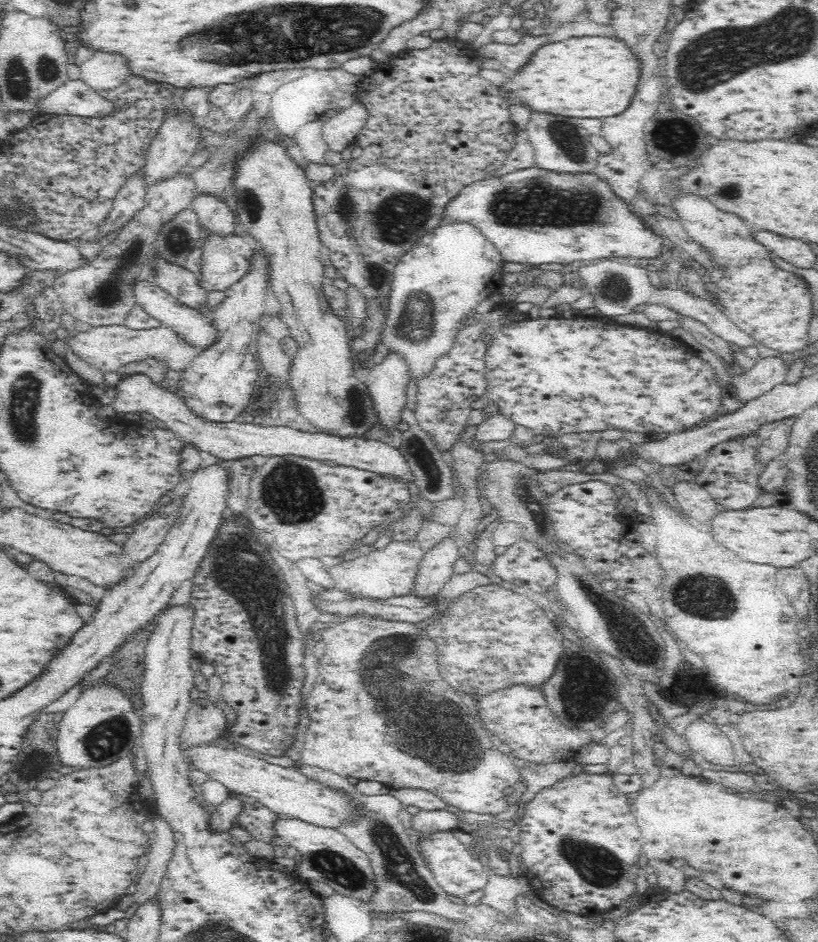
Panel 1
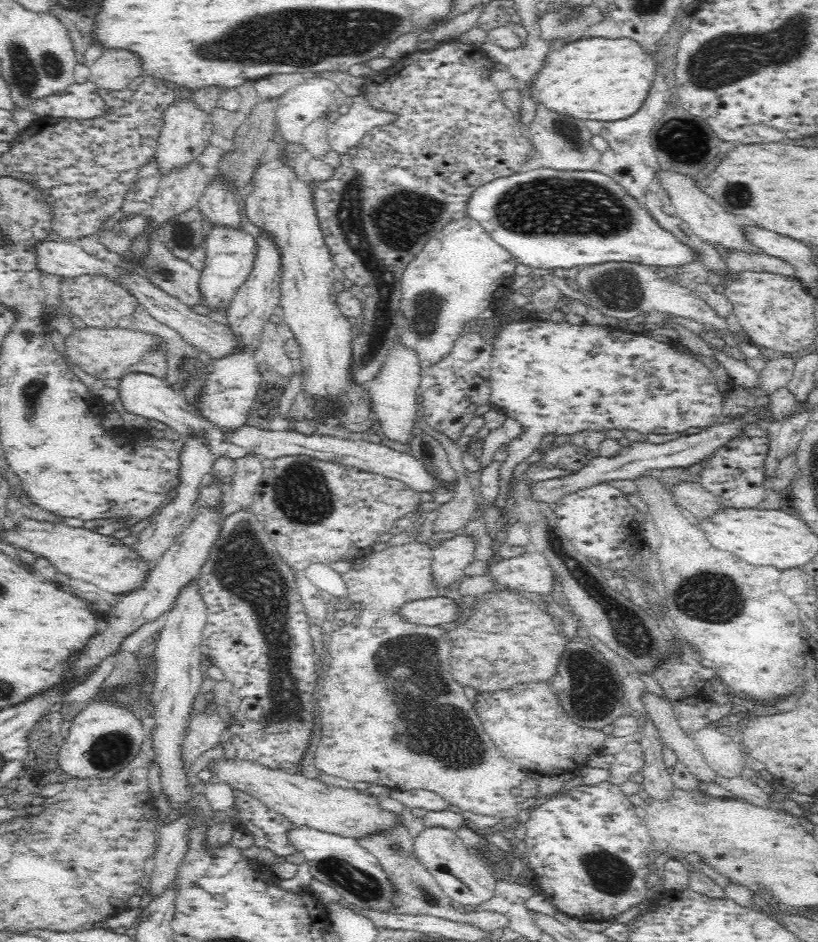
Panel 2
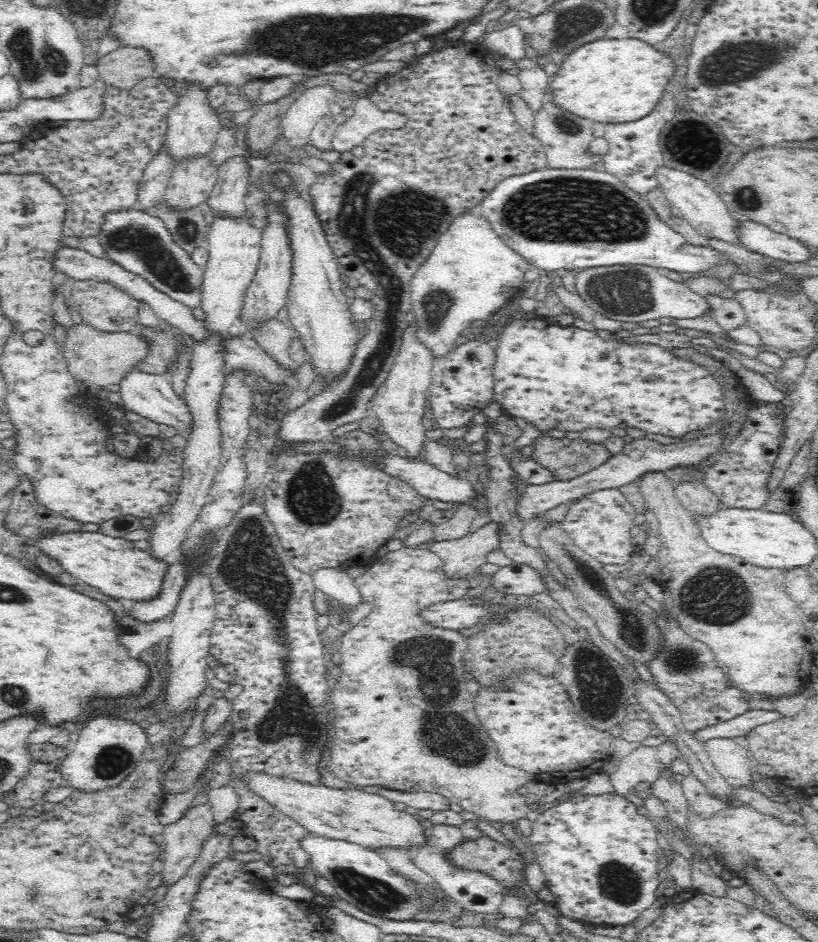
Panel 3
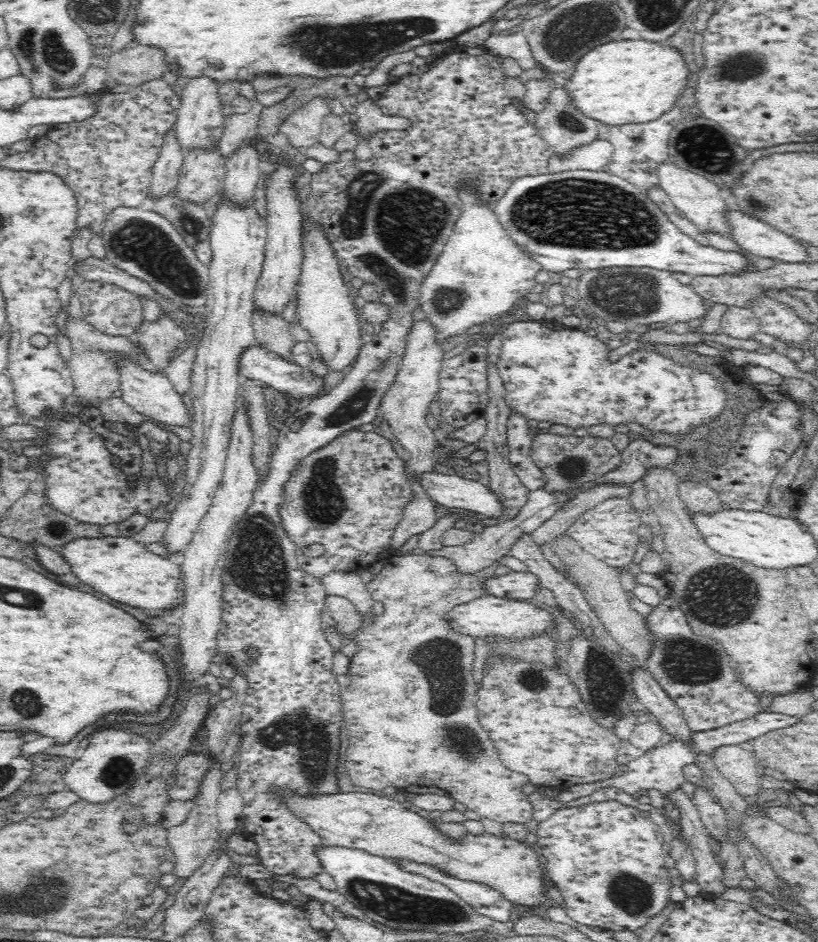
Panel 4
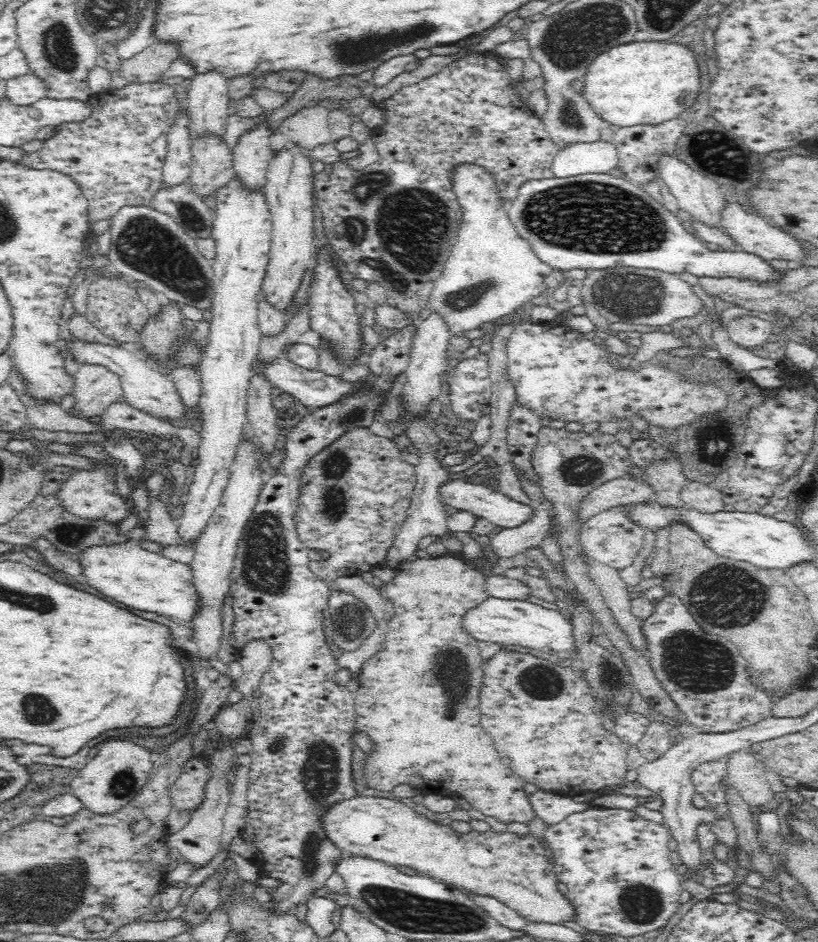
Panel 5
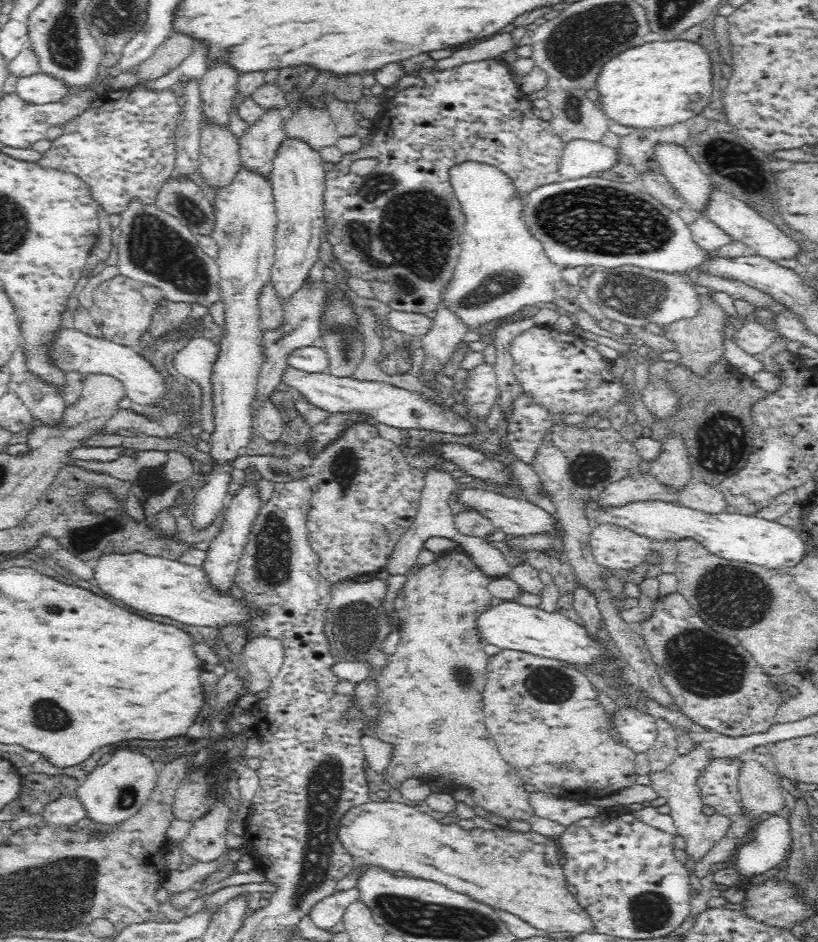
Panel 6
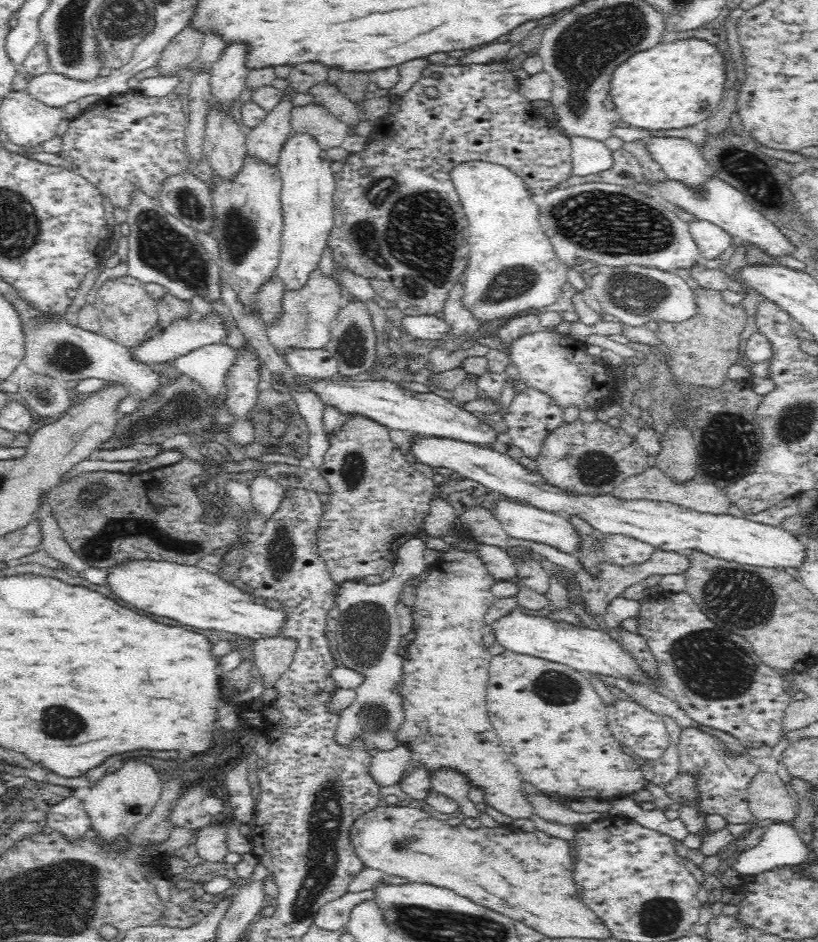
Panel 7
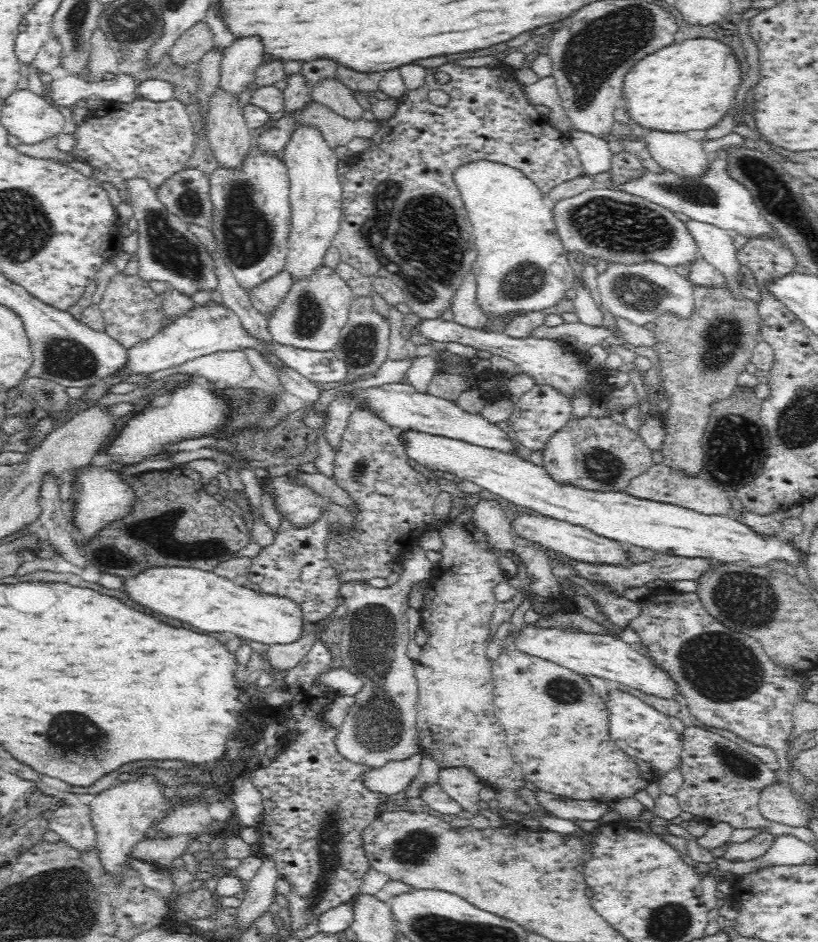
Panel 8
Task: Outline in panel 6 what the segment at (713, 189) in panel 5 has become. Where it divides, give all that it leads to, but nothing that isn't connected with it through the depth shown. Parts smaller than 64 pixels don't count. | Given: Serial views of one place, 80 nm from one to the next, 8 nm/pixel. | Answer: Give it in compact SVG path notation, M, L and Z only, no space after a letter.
M658 144L654 153L660 163L659 172L666 176L684 206L703 216L714 188L708 175L700 172L698 165L685 153L683 145Z

